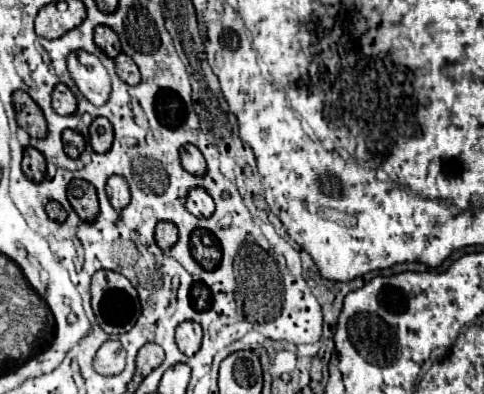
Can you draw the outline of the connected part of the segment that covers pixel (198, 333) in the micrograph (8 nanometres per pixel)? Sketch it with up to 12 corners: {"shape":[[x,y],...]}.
{"shape":[[195,321],[175,329],[179,351],[193,357],[199,351],[203,331]]}

